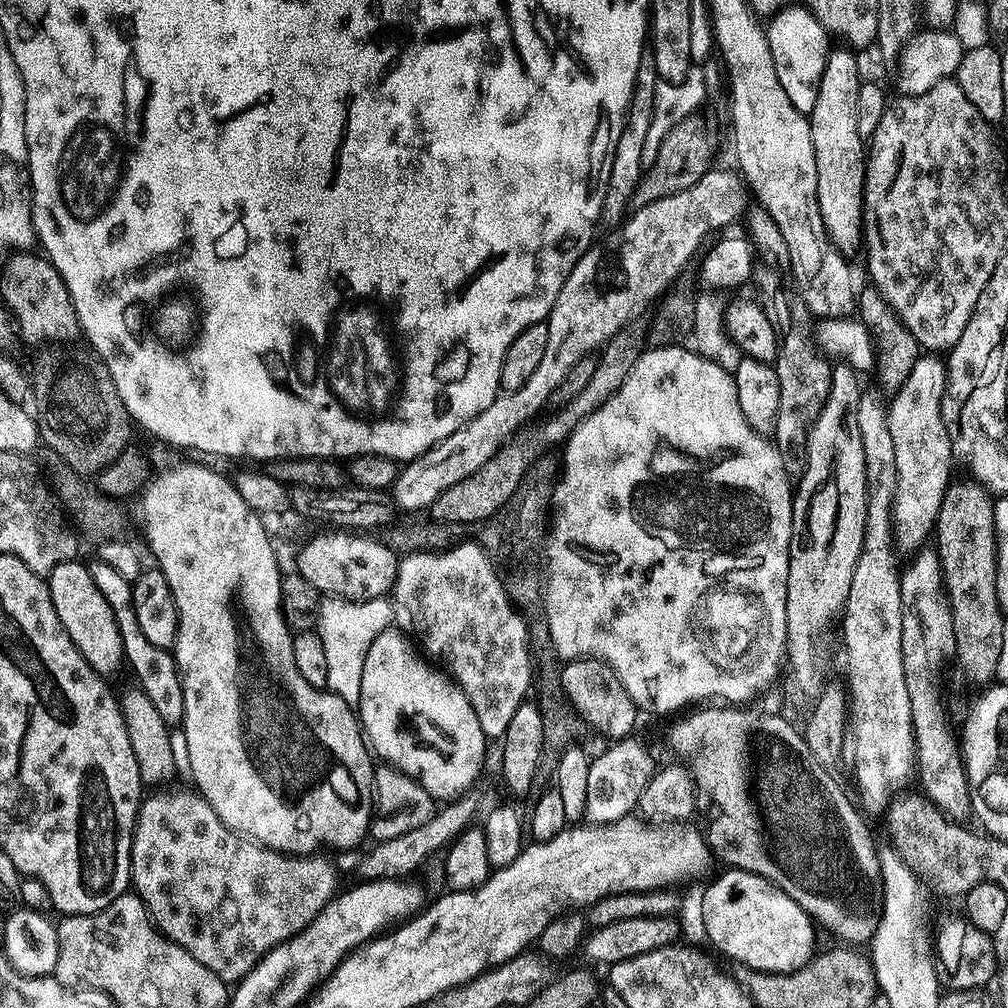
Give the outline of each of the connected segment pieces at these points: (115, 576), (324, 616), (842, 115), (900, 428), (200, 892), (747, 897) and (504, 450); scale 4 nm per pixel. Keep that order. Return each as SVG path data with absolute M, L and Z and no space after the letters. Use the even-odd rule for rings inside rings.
M99 558L93 559L93 564L89 563L87 569L94 580L94 586L98 588L116 619L122 640L122 656L136 675L135 683L144 691L146 698L154 702L154 710L162 714L165 724L179 725L184 719L184 691L180 689L180 678L173 653L146 642L146 634L142 634L134 614L132 585L126 578L122 578L122 574L106 566L106 562L102 562Z
M321 599L315 631L320 633L322 647L326 649L327 691L333 692L342 702L359 705L362 694L362 666L366 666L366 654L378 638L393 623L394 605L391 599L345 600Z
M833 47L824 62L808 125L810 138L814 142L814 162L818 166L818 204L824 225L832 244L840 252L851 254L862 244L866 140L858 132L862 76L860 64L856 61L857 53L847 47L839 47Z
M921 354L914 362L914 370L910 370L910 378L902 382L902 386L891 397L888 405L890 438L894 441L894 454L898 462L898 490L892 507L892 535L901 549L916 548L927 536L929 539L933 535L944 491L948 489L954 476L952 443L946 430L946 422L942 418L942 398L947 381L948 370L945 361L936 354Z
M170 786L161 787L159 790L152 790L152 792L143 797L140 802L140 809L136 815L136 829L132 835L132 857L130 858L130 870L132 871L132 879L130 881L131 887L134 889L135 895L139 896L140 901L144 904L145 911L148 912L148 919L158 929L161 936L166 940L172 940L173 943L177 944L186 950L194 958L198 958L198 962L202 962L202 966L206 966L206 970L214 970L214 974L218 974L218 978L225 982L239 982L268 952L272 951L273 948L277 948L279 944L286 943L287 940L292 939L293 936L298 936L310 927L314 921L318 918L319 914L329 903L331 903L334 896L337 895L338 887L336 888L336 868L327 860L326 857L320 856L324 854L289 854L287 852L276 852L272 848L267 848L264 844L259 844L257 840L253 840L241 833L235 832L234 829L228 828L223 822L222 818L218 818L218 814L214 814L214 810L211 806L204 801L203 796L195 790L189 790L187 792L184 788L166 788Z
M737 868L724 870L724 873L709 886L700 900L700 920L708 940L724 956L737 960L740 966L752 968L756 972L793 972L808 963L814 955L812 947L816 944L816 932L812 917L807 916L778 886L758 874L743 872Z
M513 439L495 452L470 478L462 478L462 482L454 482L450 490L442 490L430 509L431 519L437 524L454 526L454 524L473 524L479 526L499 510L503 504L518 490L526 470L536 459L538 449L532 440Z

